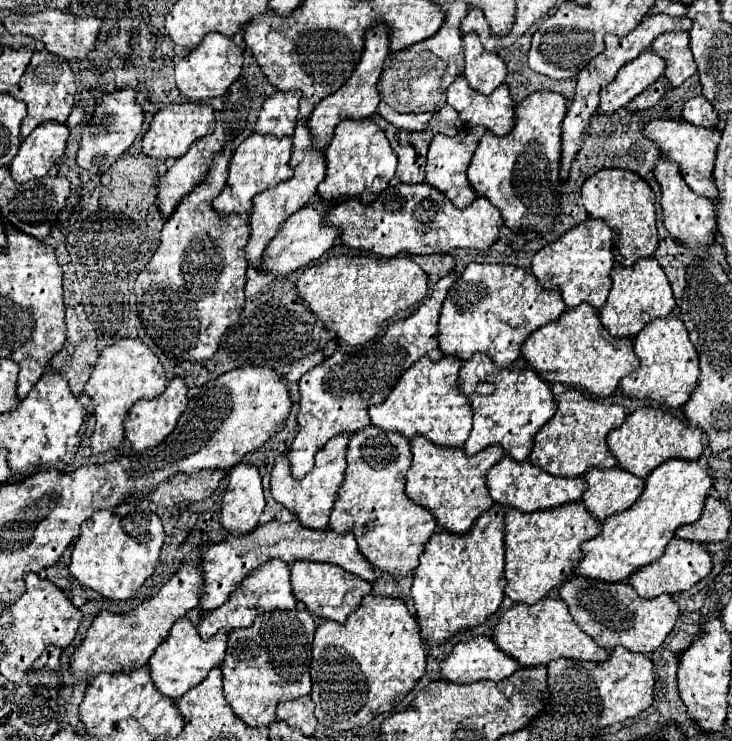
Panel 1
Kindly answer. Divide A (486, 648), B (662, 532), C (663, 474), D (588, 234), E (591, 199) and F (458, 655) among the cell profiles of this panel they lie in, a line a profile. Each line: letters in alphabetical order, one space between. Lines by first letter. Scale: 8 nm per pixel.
A F
B C
D
E

